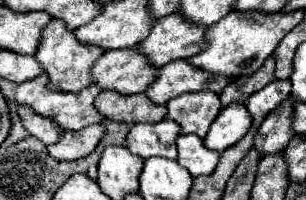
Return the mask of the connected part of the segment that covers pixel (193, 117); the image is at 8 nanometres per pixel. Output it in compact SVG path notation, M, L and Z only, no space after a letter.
M201 91L201 93L185 93L177 99L169 99L165 119L173 119L181 125L181 133L195 133L205 139L211 123L221 111L221 103L217 93Z

